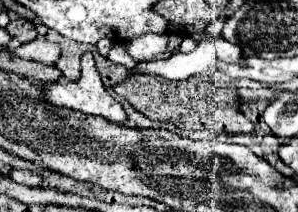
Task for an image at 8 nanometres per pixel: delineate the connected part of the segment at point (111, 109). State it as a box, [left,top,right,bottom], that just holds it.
[43,52,127,124]

